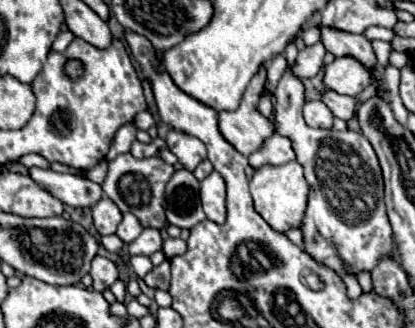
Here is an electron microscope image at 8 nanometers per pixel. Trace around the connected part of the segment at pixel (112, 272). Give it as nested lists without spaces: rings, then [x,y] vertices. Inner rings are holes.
[[[95,256],[91,264],[91,276],[93,276],[93,288],[97,292],[103,292],[117,280],[117,266],[105,256]]]

